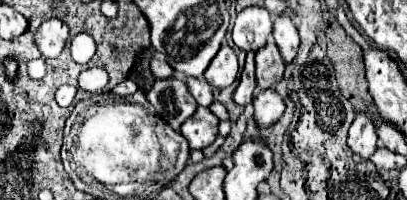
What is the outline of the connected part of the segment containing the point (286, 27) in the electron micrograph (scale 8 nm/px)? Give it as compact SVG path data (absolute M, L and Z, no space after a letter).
M278 16L274 20L272 36L274 36L274 42L276 42L284 62L286 64L292 62L296 58L298 46L300 46L300 36L298 36L298 30L296 30L292 18L290 16Z

